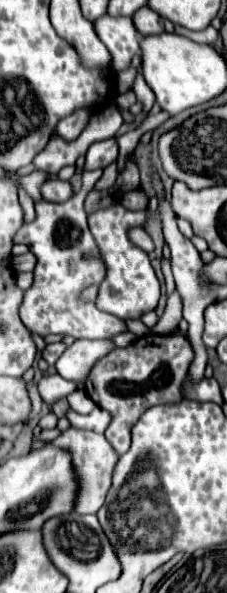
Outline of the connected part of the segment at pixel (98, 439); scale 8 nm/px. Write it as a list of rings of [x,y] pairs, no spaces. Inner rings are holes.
[[[68,428],[64,430],[58,438],[54,438],[52,442],[34,442],[30,450],[40,450],[46,444],[52,444],[56,448],[62,448],[66,452],[70,452],[72,456],[72,466],[74,466],[74,474],[78,478],[78,492],[76,492],[76,500],[74,500],[74,510],[78,514],[96,514],[106,498],[106,490],[110,488],[110,474],[114,470],[114,462],[118,460],[118,454],[114,454],[114,448],[110,446],[110,442],[104,438],[104,434],[96,434],[90,430],[78,430],[78,428]]]

